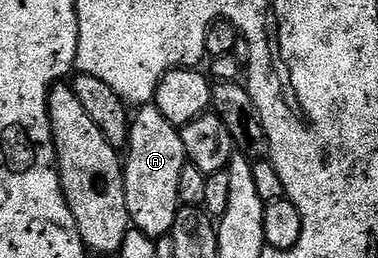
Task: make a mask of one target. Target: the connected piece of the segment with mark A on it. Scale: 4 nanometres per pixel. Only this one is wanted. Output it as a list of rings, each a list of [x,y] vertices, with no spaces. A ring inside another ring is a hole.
[[[154,104],[138,107],[131,120],[127,152],[123,167],[123,187],[132,227],[156,240],[168,237],[175,226],[175,217],[181,205],[179,177],[185,169],[180,127],[169,124],[169,120],[161,116]]]

